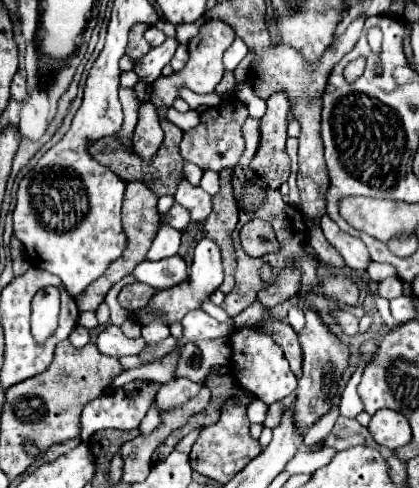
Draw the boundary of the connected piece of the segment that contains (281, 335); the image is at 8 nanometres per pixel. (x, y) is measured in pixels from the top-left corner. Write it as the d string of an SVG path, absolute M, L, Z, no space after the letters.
M281 321L262 322L258 325L263 333L273 335L275 343L279 343L285 351L285 357L291 365L291 371L301 377L301 345L297 339L297 333L293 331L293 327Z

